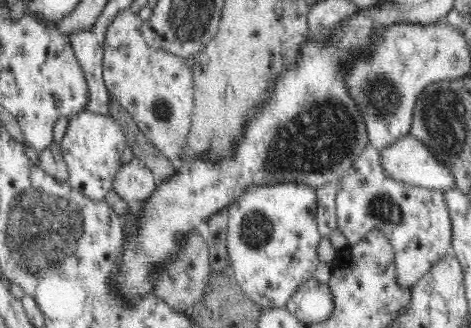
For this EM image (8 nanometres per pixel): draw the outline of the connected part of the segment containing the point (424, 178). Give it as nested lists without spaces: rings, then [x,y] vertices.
[[[408,134],[399,138],[386,148],[380,150],[382,167],[390,177],[407,185],[422,187],[423,189],[438,189],[439,191],[450,190],[455,187],[454,177],[450,169],[436,158],[436,155],[428,149],[420,139]]]

